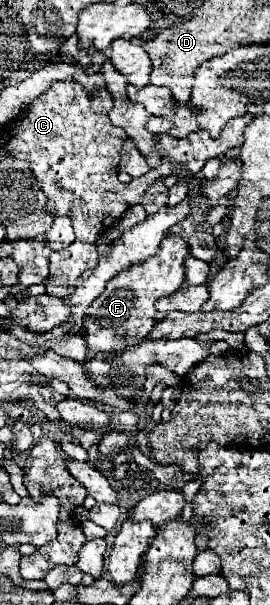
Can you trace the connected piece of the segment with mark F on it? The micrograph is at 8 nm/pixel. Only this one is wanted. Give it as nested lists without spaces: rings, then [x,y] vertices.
[[[168,236],[162,240],[160,250],[150,256],[146,262],[134,266],[134,270],[128,270],[126,274],[118,274],[112,280],[108,280],[104,292],[86,308],[84,316],[84,328],[82,334],[88,344],[88,358],[92,360],[96,352],[104,356],[116,356],[122,352],[124,336],[144,340],[152,328],[154,328],[154,302],[162,296],[174,294],[180,284],[184,282],[184,258],[188,256],[186,242],[178,236]]]

